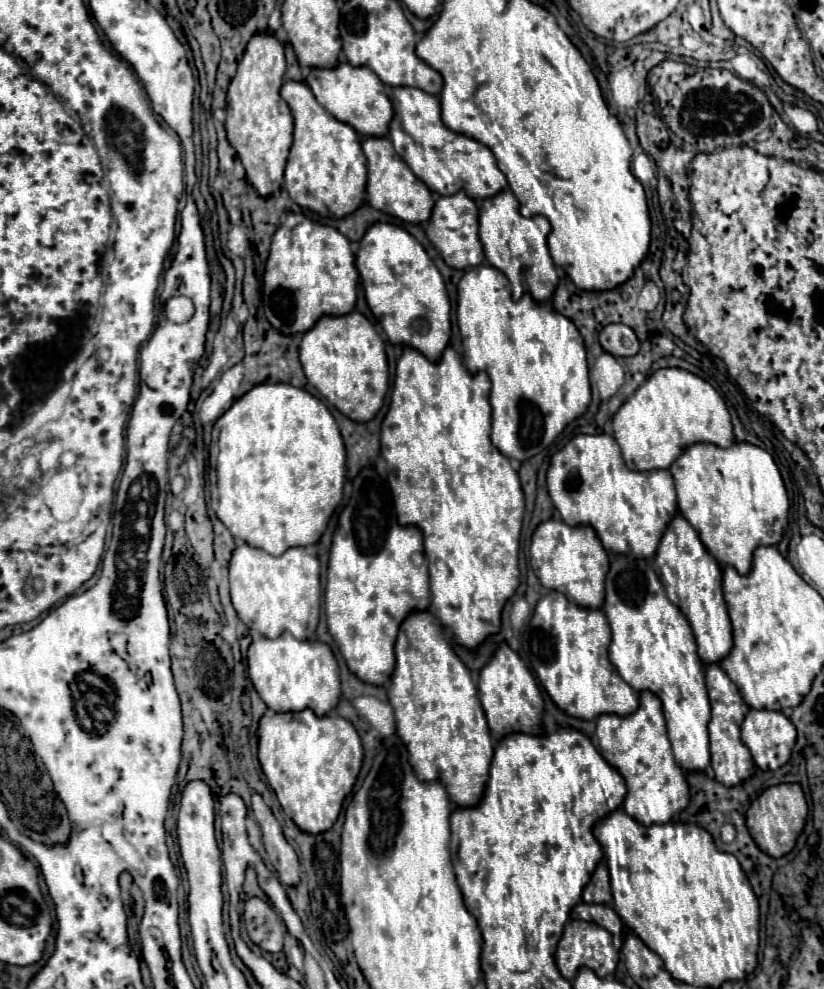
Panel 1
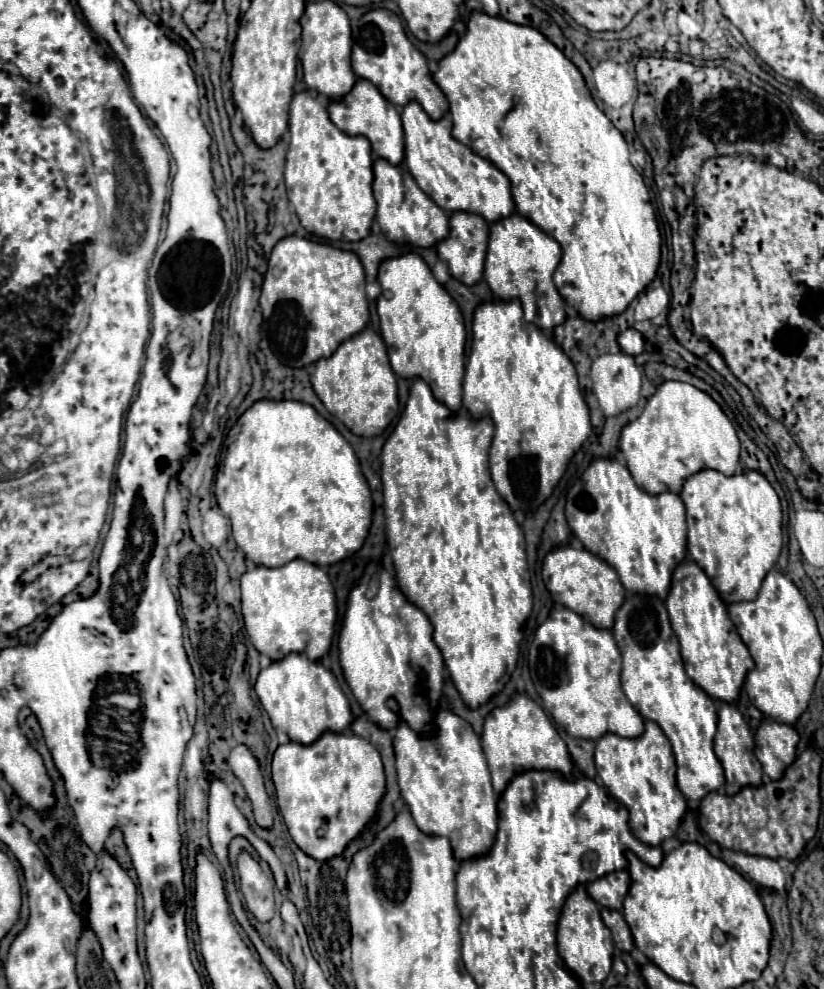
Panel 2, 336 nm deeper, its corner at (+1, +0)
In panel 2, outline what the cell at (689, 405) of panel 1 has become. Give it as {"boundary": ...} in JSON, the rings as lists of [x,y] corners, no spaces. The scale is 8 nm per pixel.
{"boundary":[[[665,381],[657,387],[657,391],[649,397],[645,405],[645,411],[633,423],[623,427],[619,449],[635,483],[651,495],[659,495],[665,491],[679,493],[685,479],[701,469],[717,469],[723,475],[733,475],[739,463],[739,439],[729,417],[711,397],[707,397],[707,393],[681,381]]]}

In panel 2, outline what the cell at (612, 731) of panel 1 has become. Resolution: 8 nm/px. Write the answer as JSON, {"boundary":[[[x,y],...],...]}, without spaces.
{"boundary":[[[645,721],[645,733],[637,739],[625,739],[611,733],[601,737],[595,747],[594,762],[607,793],[629,811],[629,827],[641,843],[657,847],[675,835],[687,803],[675,783],[675,757],[671,743],[659,725]]]}

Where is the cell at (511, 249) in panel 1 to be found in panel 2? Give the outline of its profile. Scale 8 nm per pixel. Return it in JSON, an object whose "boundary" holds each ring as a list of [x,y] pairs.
{"boundary":[[[513,213],[491,225],[489,249],[485,259],[485,281],[491,291],[503,299],[519,299],[523,305],[523,320],[535,323],[539,329],[553,329],[565,321],[565,303],[555,289],[553,271],[561,261],[561,247],[545,235],[537,225]]]}

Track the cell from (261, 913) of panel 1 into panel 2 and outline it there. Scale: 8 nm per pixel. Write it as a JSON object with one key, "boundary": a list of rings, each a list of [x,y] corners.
{"boundary":[[[241,851],[237,857],[237,871],[241,881],[241,893],[245,897],[247,909],[259,919],[269,921],[275,913],[273,903],[273,879],[269,879],[261,865],[247,853]]]}

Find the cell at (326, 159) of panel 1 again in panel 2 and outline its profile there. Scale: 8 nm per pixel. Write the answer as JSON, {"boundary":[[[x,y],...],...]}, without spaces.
{"boundary":[[[307,91],[297,93],[291,101],[285,185],[305,231],[331,241],[361,241],[369,235],[377,207],[371,187],[371,143],[337,129],[327,109]]]}

